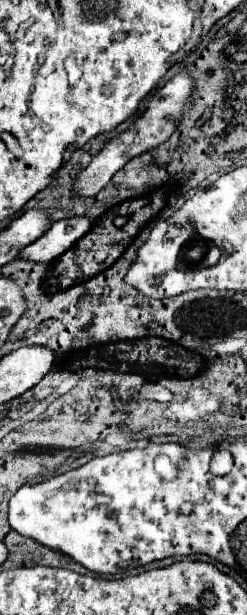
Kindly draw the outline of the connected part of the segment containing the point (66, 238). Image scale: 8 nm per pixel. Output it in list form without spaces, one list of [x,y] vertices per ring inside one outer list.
[[[74,215],[68,219],[60,219],[54,223],[54,227],[50,227],[50,231],[46,231],[46,235],[42,235],[30,247],[26,247],[26,251],[22,251],[20,257],[34,259],[36,263],[54,261],[62,253],[66,253],[66,249],[70,249],[92,227],[94,227],[94,219],[88,217]]]

